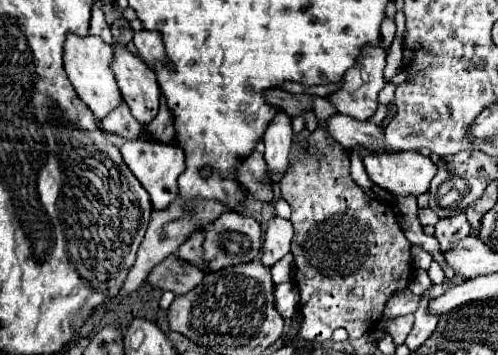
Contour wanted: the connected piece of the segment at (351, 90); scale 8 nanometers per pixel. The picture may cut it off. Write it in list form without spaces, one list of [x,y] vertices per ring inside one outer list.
[[[382,40],[378,42],[378,46],[364,46],[358,60],[354,62],[352,68],[346,70],[344,74],[344,80],[342,80],[342,86],[328,94],[328,102],[340,112],[340,114],[346,114],[346,116],[352,116],[356,120],[368,120],[376,108],[378,108],[378,92],[384,88],[386,80],[384,80],[384,64],[386,64],[386,48],[382,44]]]

